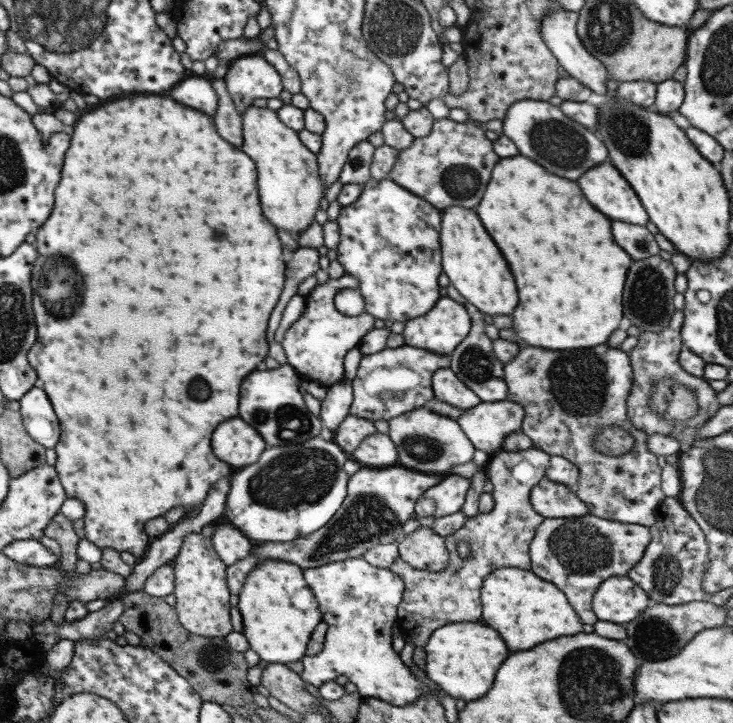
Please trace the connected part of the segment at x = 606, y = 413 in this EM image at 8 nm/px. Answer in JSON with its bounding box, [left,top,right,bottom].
[503,344,665,528]

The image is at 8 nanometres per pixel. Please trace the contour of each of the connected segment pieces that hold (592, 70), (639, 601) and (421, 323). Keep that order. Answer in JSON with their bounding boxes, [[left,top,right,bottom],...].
[[540,10,610,94],[592,577,650,625],[404,294,471,356]]

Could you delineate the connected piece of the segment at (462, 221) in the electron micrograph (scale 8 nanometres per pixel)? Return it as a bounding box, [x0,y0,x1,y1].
[441,206,518,314]

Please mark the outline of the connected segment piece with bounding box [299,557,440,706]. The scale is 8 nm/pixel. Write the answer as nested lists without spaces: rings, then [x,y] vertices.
[[[363,557],[350,558],[340,562],[330,562],[326,563],[324,566],[305,569],[303,572],[306,584],[312,588],[312,592],[314,593],[314,596],[316,596],[316,602],[318,602],[320,612],[322,612],[321,615],[323,621],[328,624],[322,651],[316,655],[306,655],[301,660],[302,664],[304,665],[304,670],[299,675],[312,690],[315,691],[318,686],[322,686],[322,683],[334,681],[336,678],[338,678],[338,676],[342,676],[342,674],[344,674],[344,676],[346,676],[346,678],[348,678],[352,684],[357,686],[357,692],[361,695],[362,698],[378,698],[380,701],[386,702],[386,704],[394,706],[406,706],[418,701],[420,698],[422,698],[422,696],[426,696],[426,698],[430,696],[430,698],[434,698],[440,703],[440,698],[435,694],[435,692],[429,689],[424,683],[418,681],[412,671],[410,671],[402,659],[400,659],[400,653],[392,649],[392,627],[396,625],[398,605],[402,602],[403,592],[405,589],[405,584],[402,578],[400,578],[397,574],[394,574],[394,572],[392,572],[390,569],[372,566],[370,563],[366,562]]]

